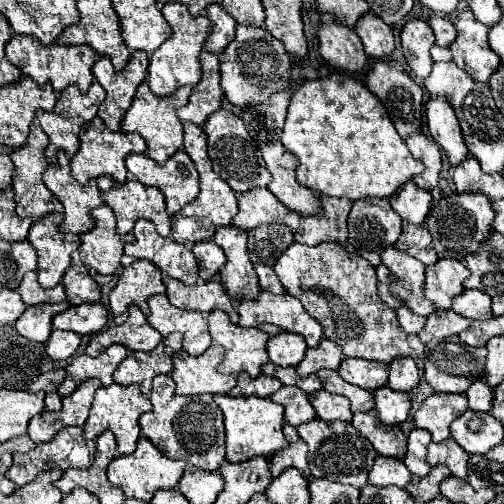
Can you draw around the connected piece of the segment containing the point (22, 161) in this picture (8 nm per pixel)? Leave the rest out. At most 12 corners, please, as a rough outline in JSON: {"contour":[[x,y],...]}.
{"contour":[[38,122],[12,152],[14,202],[20,218],[64,212],[42,184],[48,136]]}

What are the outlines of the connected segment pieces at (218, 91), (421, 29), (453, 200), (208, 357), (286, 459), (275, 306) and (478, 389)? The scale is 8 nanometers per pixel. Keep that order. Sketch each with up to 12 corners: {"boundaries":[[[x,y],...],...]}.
{"boundaries":[[[202,50],[202,80],[178,110],[202,126],[222,106],[220,62]],[[424,20],[400,32],[404,58],[418,80],[432,70],[434,32]],[[484,194],[442,198],[426,218],[438,258],[464,262],[494,230]],[[224,350],[172,354],[178,396],[228,394],[236,376],[218,374]],[[284,426],[288,446],[270,458],[272,476],[294,466],[310,476],[308,446],[294,426]],[[262,290],[238,306],[238,324],[270,322],[302,334],[310,348],[324,338],[322,326],[288,294]],[[476,380],[468,392],[468,408],[492,410],[492,388]]]}

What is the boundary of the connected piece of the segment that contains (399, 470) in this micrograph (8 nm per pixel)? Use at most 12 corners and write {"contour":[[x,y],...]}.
{"contour":[[378,456],[368,482],[406,488],[416,484],[402,460]]}

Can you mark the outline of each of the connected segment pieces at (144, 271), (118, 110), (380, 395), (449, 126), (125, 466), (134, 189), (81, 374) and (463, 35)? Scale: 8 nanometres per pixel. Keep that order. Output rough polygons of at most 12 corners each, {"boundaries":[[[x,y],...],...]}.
{"boundaries":[[[148,260],[126,266],[110,292],[114,324],[128,306],[150,314],[146,300],[166,290],[160,270]],[[134,52],[126,68],[100,56],[92,74],[106,90],[98,116],[120,130],[138,86],[146,80],[148,56]],[[388,386],[374,392],[380,424],[402,424],[410,396]],[[446,98],[426,104],[430,134],[452,166],[470,156]],[[146,436],[108,466],[110,484],[150,502],[176,488],[184,460],[166,458]],[[98,178],[102,200],[116,214],[116,232],[132,232],[136,220],[172,234],[164,194],[138,180],[116,184]],[[110,346],[98,358],[86,354],[66,366],[58,394],[66,398],[88,378],[112,384],[126,348]],[[472,12],[456,18],[454,62],[488,82],[500,66],[488,28]]]}

